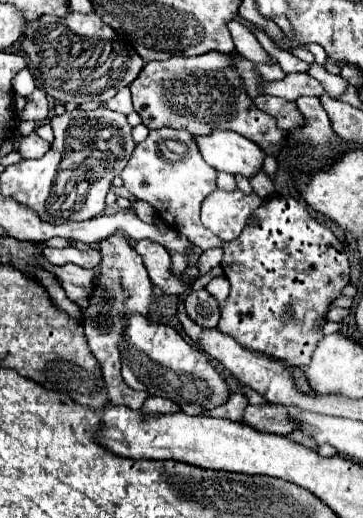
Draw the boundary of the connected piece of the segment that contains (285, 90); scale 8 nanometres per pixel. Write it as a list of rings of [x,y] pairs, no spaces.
[[[307,73],[287,75],[283,81],[277,81],[277,83],[265,83],[263,91],[267,95],[283,97],[283,99],[289,99],[289,101],[295,101],[301,95],[313,95],[313,97],[327,95],[323,85],[319,81],[315,81],[313,77],[309,77]]]

